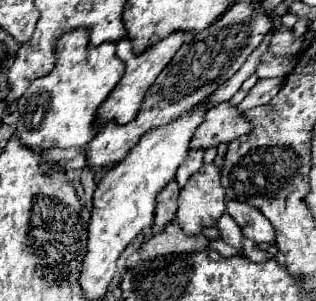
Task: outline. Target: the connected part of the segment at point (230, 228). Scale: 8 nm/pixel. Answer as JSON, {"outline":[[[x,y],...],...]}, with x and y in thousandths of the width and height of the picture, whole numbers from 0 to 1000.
{"outline":[[[706,708],[706,714],[693,721],[687,761],[693,761],[693,774],[699,774],[699,787],[706,787],[706,801],[712,801],[712,807],[737,814],[744,827],[756,827],[756,821],[763,821],[763,801],[769,801],[769,774],[756,767],[756,748],[744,748],[744,741],[737,741],[731,714]]]}

